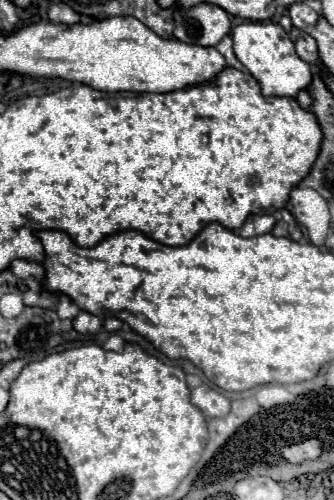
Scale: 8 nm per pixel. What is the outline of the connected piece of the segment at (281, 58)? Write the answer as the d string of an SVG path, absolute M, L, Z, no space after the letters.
M244 22L232 30L234 54L244 68L260 82L264 96L292 96L308 88L312 80L310 66L298 58L294 42L280 24L274 22Z

